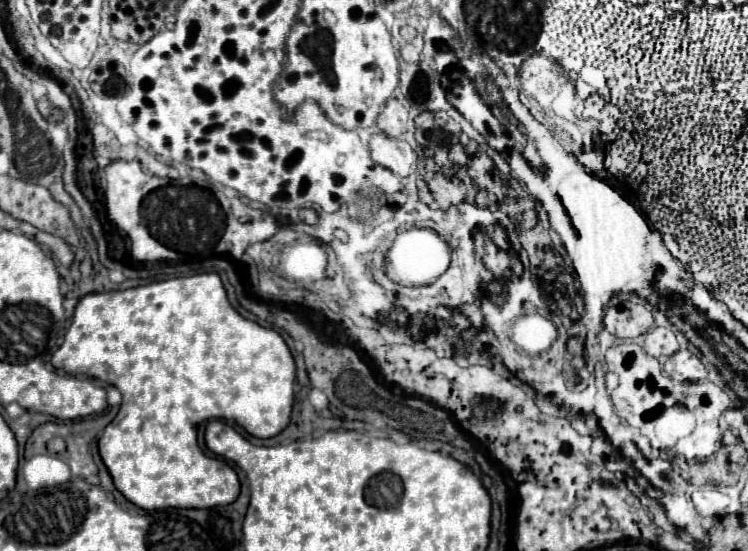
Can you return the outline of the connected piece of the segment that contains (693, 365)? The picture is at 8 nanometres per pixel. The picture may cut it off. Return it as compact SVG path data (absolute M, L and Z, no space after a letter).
M679 350L669 356L663 368L677 382L701 382L707 376L703 362L689 350Z

